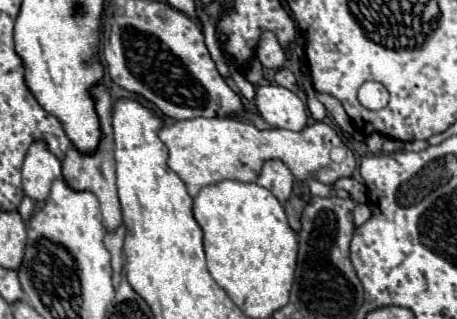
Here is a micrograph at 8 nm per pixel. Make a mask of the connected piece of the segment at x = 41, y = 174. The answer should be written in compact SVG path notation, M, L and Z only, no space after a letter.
M35 141L23 163L23 189L33 201L45 201L49 187L61 177L61 161L49 151L45 141Z

